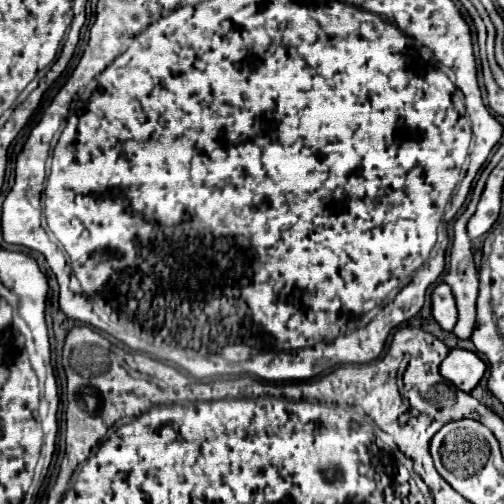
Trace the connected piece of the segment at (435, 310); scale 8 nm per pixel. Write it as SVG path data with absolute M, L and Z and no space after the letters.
M438 284L432 294L432 314L444 330L452 330L456 324L456 300L448 284Z

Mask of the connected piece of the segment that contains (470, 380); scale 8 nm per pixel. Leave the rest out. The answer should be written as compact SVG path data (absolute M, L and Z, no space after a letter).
M454 348L440 366L440 374L464 392L474 390L482 380L484 372L486 364L478 358L478 354L462 348Z

